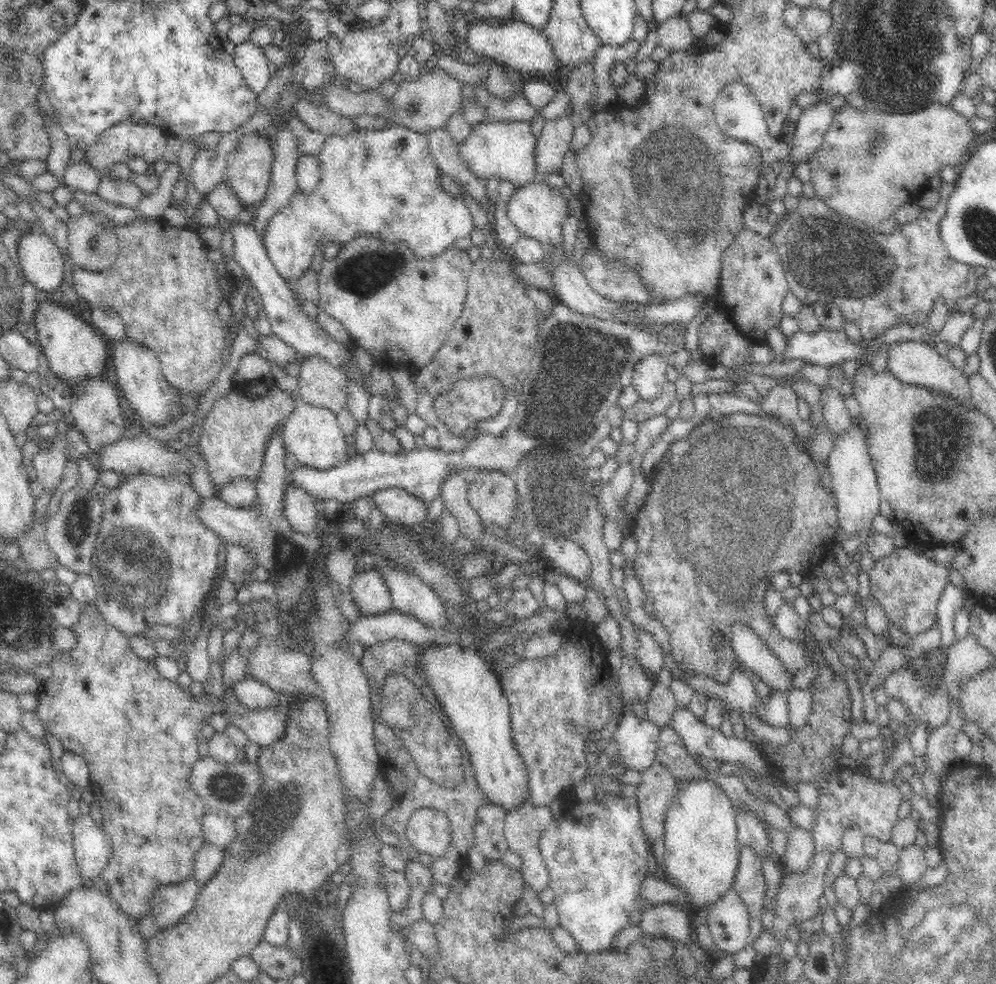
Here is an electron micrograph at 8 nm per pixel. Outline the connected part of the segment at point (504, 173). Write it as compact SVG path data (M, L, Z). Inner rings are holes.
M494 121L479 123L458 142L458 157L472 175L485 180L493 177L510 181L517 189L535 182L534 152L536 137L528 121Z

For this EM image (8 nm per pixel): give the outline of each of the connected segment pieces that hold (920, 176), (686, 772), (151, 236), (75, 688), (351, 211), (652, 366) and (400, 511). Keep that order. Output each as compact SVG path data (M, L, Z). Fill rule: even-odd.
M845 104L841 111L835 113L833 116L833 121L824 133L822 144L808 160L811 170L810 184L812 184L816 190L815 197L820 199L826 208L834 211L837 215L864 223L880 234L890 234L893 230L896 230L896 227L899 225L895 217L896 211L902 205L912 202L912 198L916 198L916 194L920 194L920 190L924 190L925 182L928 182L928 179L938 175L945 166L961 166L964 164L972 150L977 146L974 138L979 135L980 134L977 134L973 129L971 119L958 114L952 110L950 106L931 104L930 106L924 107L924 110L916 111L913 114L888 114L876 110L861 111Z
M662 727L656 742L655 761L660 762L676 779L696 779L703 774L703 765L690 755L672 727Z
M144 218L118 229L119 256L115 264L100 272L74 268L73 290L86 306L114 309L124 321L126 334L138 343L144 343L152 350L161 364L164 379L176 389L198 394L212 386L223 368L225 352L224 323L218 318L216 309L219 300L224 298L217 286L215 264L206 257L206 246L200 241L196 231L189 228L177 229L166 226L166 222Z
M96 605L83 606L83 613L80 622L73 628L77 636L77 647L64 652L52 664L52 676L44 680L40 690L37 715L45 726L63 744L64 750L78 754L85 762L89 771L89 788L95 796L95 803L99 805L103 820L101 827L110 840L110 858L108 864L103 868L101 877L109 887L109 896L120 906L129 918L137 920L148 910L151 904L153 891L163 885L175 885L186 880L193 874L195 856L201 846L206 843L202 822L207 810L204 801L198 797L192 789L192 770L200 759L198 753L198 739L201 736L202 722L206 721L210 714L222 713L224 710L224 697L220 702L208 701L208 697L201 696L194 698L190 690L182 691L176 681L168 682L160 676L156 669L155 661L138 657L128 644L128 636L108 624L103 615L96 608Z
M394 125L388 126L382 130L364 130L356 133L355 135L350 135L349 137L325 137L325 141L319 156L319 165L321 170L321 179L319 180L317 189L314 194L304 194L300 189L293 194L287 207L284 207L275 217L272 217L270 224L268 225L266 234L263 238L264 246L266 247L268 256L270 260L274 263L274 266L278 270L278 273L282 276L286 282L298 281L311 265L312 256L314 254L314 248L321 242L350 242L354 238L362 236L362 234L377 234L383 240L405 240L405 243L416 256L420 258L426 258L426 256L436 256L440 254L445 248L454 246L458 239L466 239L470 237L470 233L476 228L474 224L474 218L468 206L466 205L462 197L454 198L452 194L444 192L444 189L437 188L436 186L436 176L440 174L436 166L436 162L433 161L432 156L429 154L428 141L425 133L419 133L404 125Z
M648 356L634 370L633 387L640 401L651 401L660 394L666 382L667 362L660 356Z
M386 489L371 495L387 520L406 527L426 527L432 522L427 518L427 504L411 492L402 489Z

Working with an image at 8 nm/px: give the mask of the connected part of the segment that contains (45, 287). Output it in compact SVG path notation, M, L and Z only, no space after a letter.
M41 230L20 236L16 254L24 277L44 294L56 291L63 280L64 257L57 244Z

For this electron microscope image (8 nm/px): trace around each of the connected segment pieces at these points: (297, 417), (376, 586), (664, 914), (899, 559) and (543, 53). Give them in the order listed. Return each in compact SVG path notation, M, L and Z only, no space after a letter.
M300 398L295 402L295 409L280 433L285 452L294 454L298 464L316 470L330 470L342 464L349 456L346 454L345 435L339 428L337 416L330 410L306 404Z
M372 566L370 570L363 570L358 572L351 584L352 600L358 608L361 616L371 617L376 615L383 615L394 610L392 604L392 597L387 582L384 576L377 572L377 569Z
M665 903L644 911L639 927L652 938L668 938L686 945L690 940L690 919L682 910Z
M911 546L897 548L889 558L875 562L869 574L872 596L880 602L885 616L893 625L912 638L928 630L937 620L937 606L944 589L952 583L951 570L954 559L948 565L936 563L925 554L918 554Z
M480 20L468 25L465 37L469 50L478 56L483 56L484 61L496 61L518 73L534 75L536 72L541 72L550 75L559 66L554 59L554 53L546 35L541 29L522 21L510 20L503 26L493 26L485 20Z

